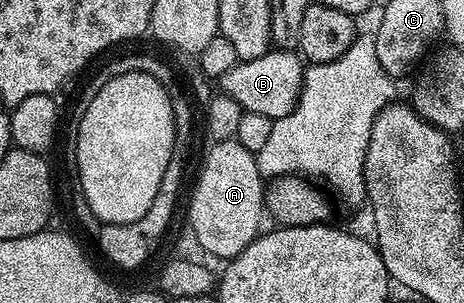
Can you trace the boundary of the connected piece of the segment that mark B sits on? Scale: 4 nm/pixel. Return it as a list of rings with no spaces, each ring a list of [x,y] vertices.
[[[272,50],[261,54],[261,58],[240,60],[229,70],[229,74],[218,77],[218,91],[222,95],[233,98],[243,107],[244,112],[265,114],[272,122],[285,118],[299,101],[303,85],[303,69],[305,61],[295,50]]]

